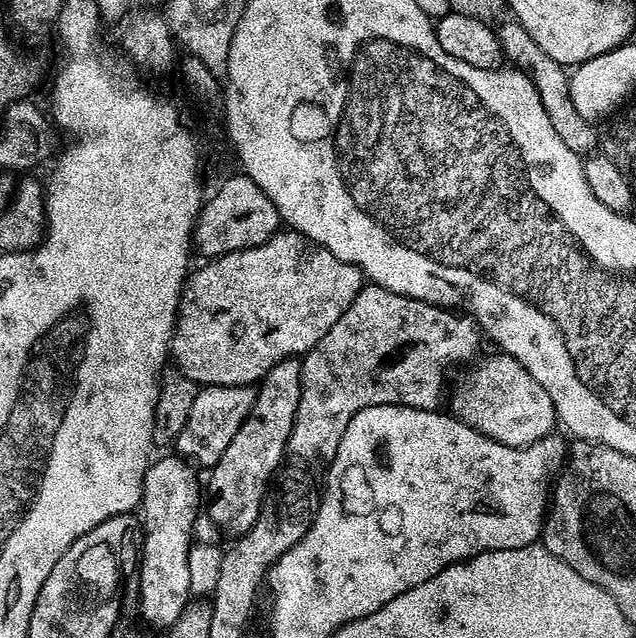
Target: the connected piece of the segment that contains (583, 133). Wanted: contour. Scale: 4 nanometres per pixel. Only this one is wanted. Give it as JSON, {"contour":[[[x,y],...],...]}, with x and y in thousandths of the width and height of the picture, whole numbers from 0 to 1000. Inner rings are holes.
{"contour":[[[814,34],[781,38],[783,63],[789,72],[789,85],[813,110],[827,113],[827,119],[843,133],[843,143],[849,146],[849,158],[855,165],[855,174],[868,194],[868,202],[881,221],[912,245],[929,241],[943,224],[943,212],[936,194],[907,176],[899,161],[896,143],[896,122],[885,100],[877,99],[830,58],[830,45],[824,45]],[[803,92],[803,94],[802,94]],[[936,199],[936,202],[934,202]]]}

